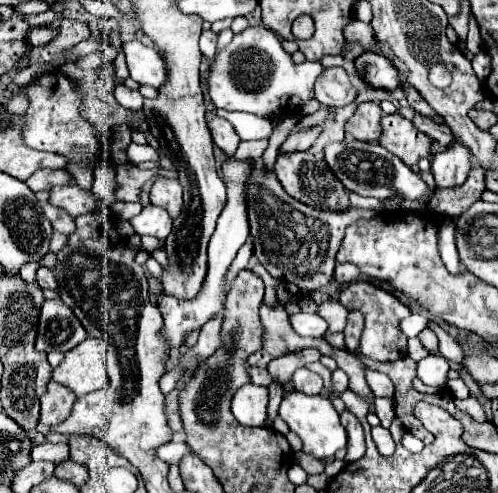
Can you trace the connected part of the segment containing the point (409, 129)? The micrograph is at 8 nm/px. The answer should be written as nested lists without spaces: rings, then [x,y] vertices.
[[[385,114],[381,118],[381,126],[383,134],[379,138],[379,144],[391,154],[399,156],[407,166],[417,164],[421,156],[429,156],[431,138],[427,134],[421,134],[411,120],[403,118],[401,114]]]

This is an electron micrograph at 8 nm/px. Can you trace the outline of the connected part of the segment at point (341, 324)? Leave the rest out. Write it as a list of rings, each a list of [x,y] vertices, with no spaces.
[[[327,300],[327,302],[319,304],[317,314],[329,322],[329,332],[341,332],[345,328],[345,320],[347,320],[349,310],[345,310],[335,300]]]

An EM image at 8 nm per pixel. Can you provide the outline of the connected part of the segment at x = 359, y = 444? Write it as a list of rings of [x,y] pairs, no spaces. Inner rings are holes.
[[[347,410],[341,414],[341,420],[347,420],[345,430],[347,430],[347,456],[345,462],[355,462],[365,454],[365,438],[363,438],[363,428],[359,420]]]

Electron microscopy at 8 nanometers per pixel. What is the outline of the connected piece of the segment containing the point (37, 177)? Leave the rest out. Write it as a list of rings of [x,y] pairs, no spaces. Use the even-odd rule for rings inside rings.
[[[37,170],[33,176],[29,176],[25,180],[25,184],[29,186],[29,190],[33,192],[41,192],[41,190],[51,190],[53,186],[59,186],[59,184],[69,184],[73,182],[71,174],[67,170]]]

